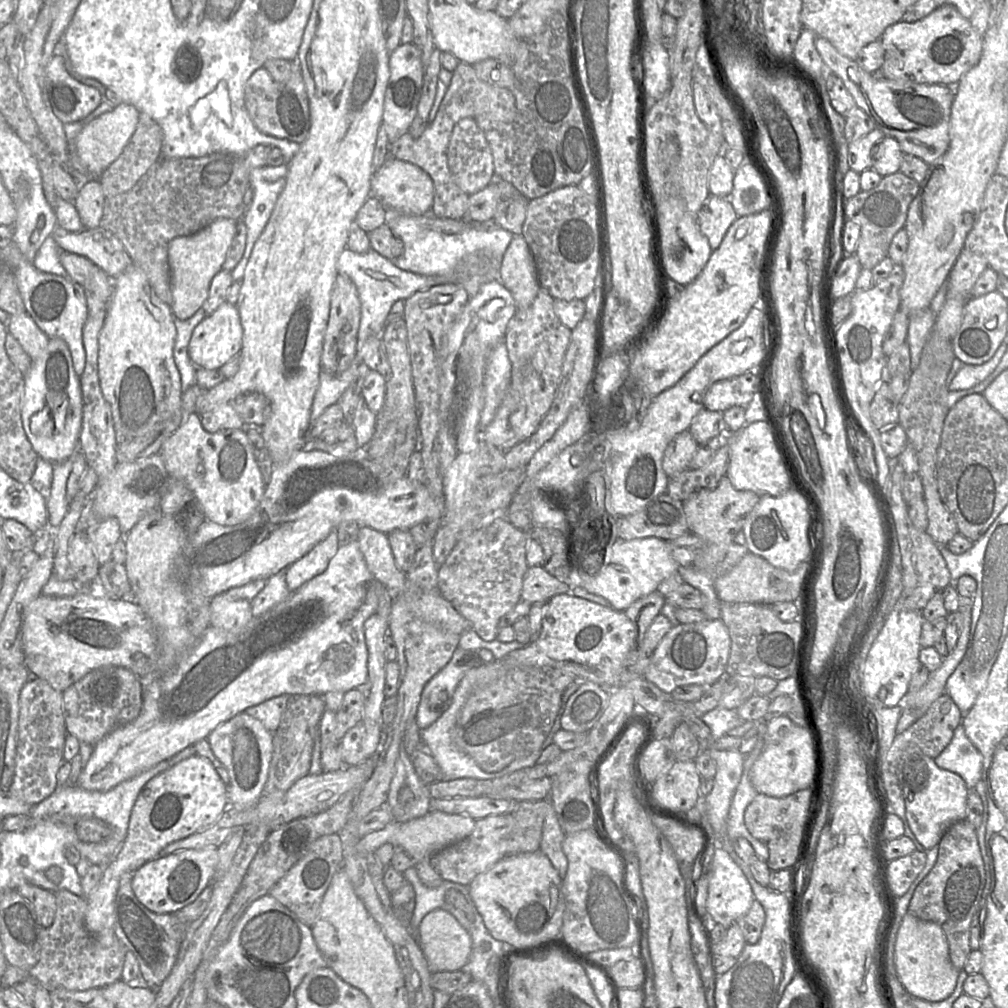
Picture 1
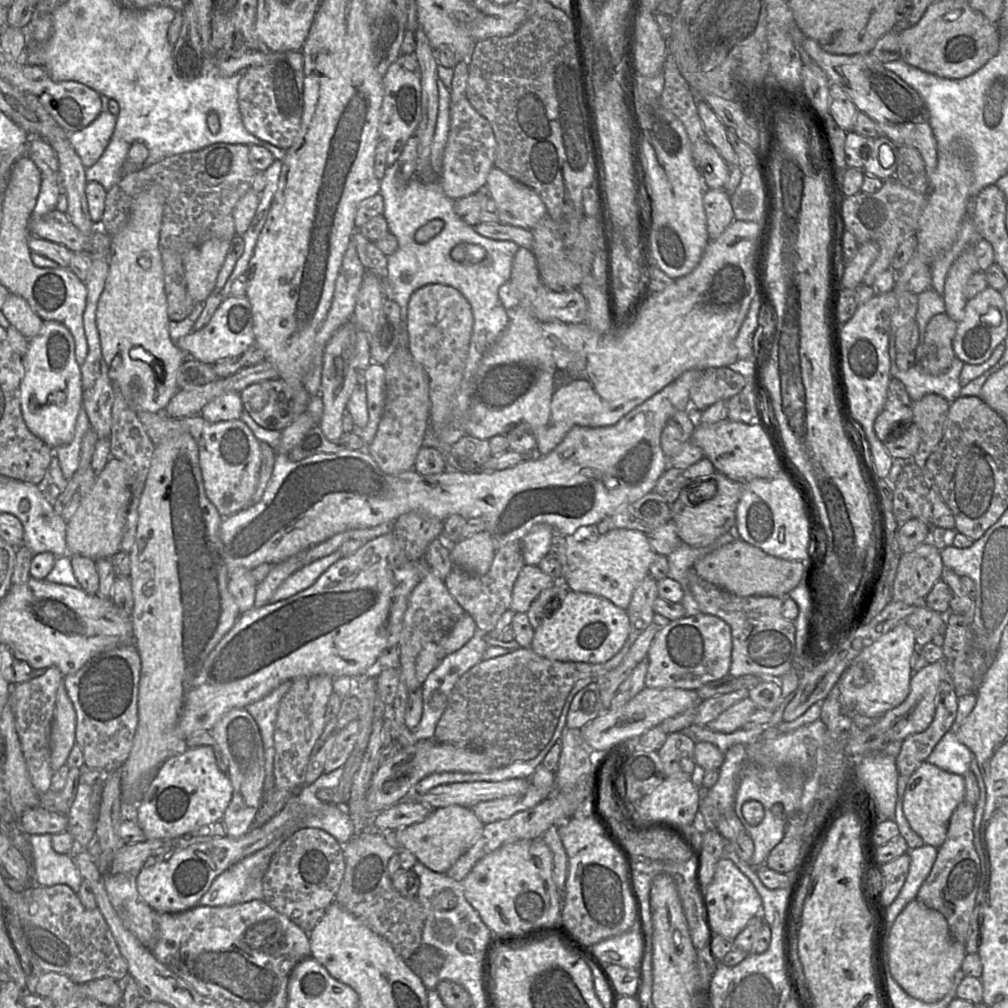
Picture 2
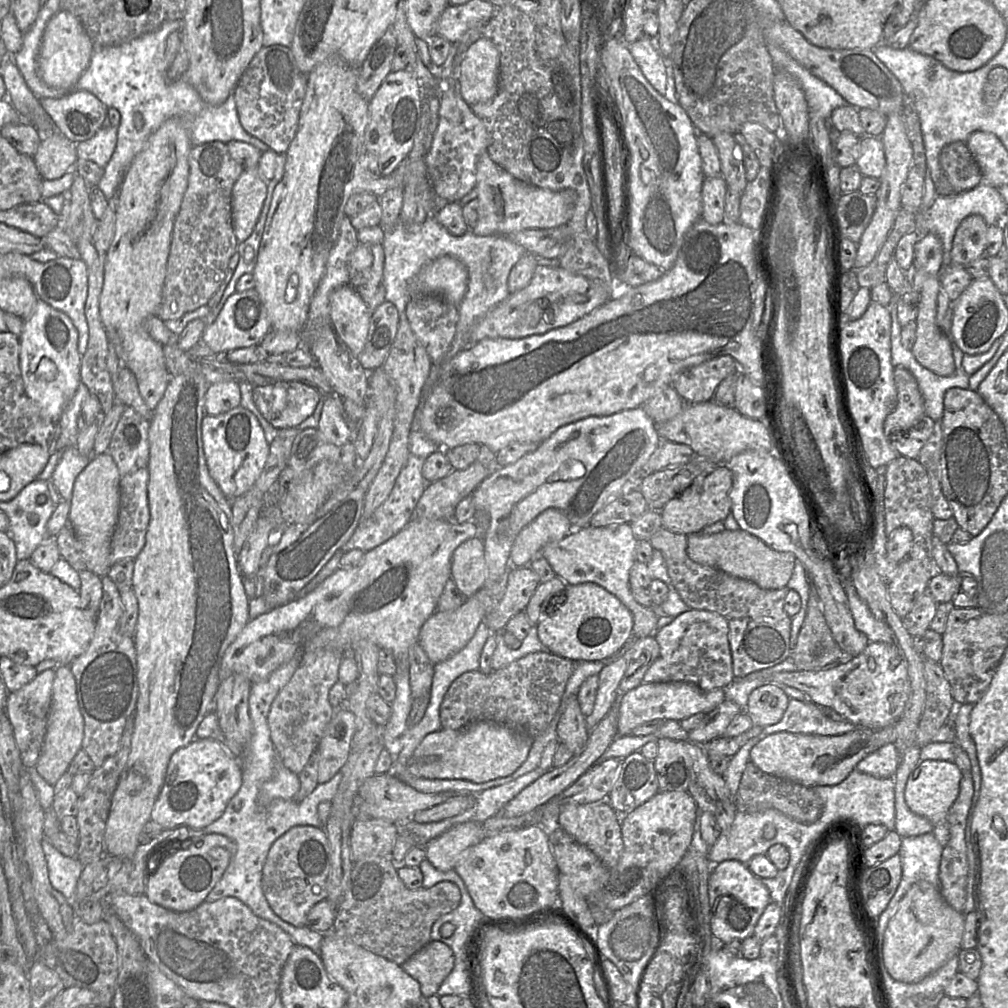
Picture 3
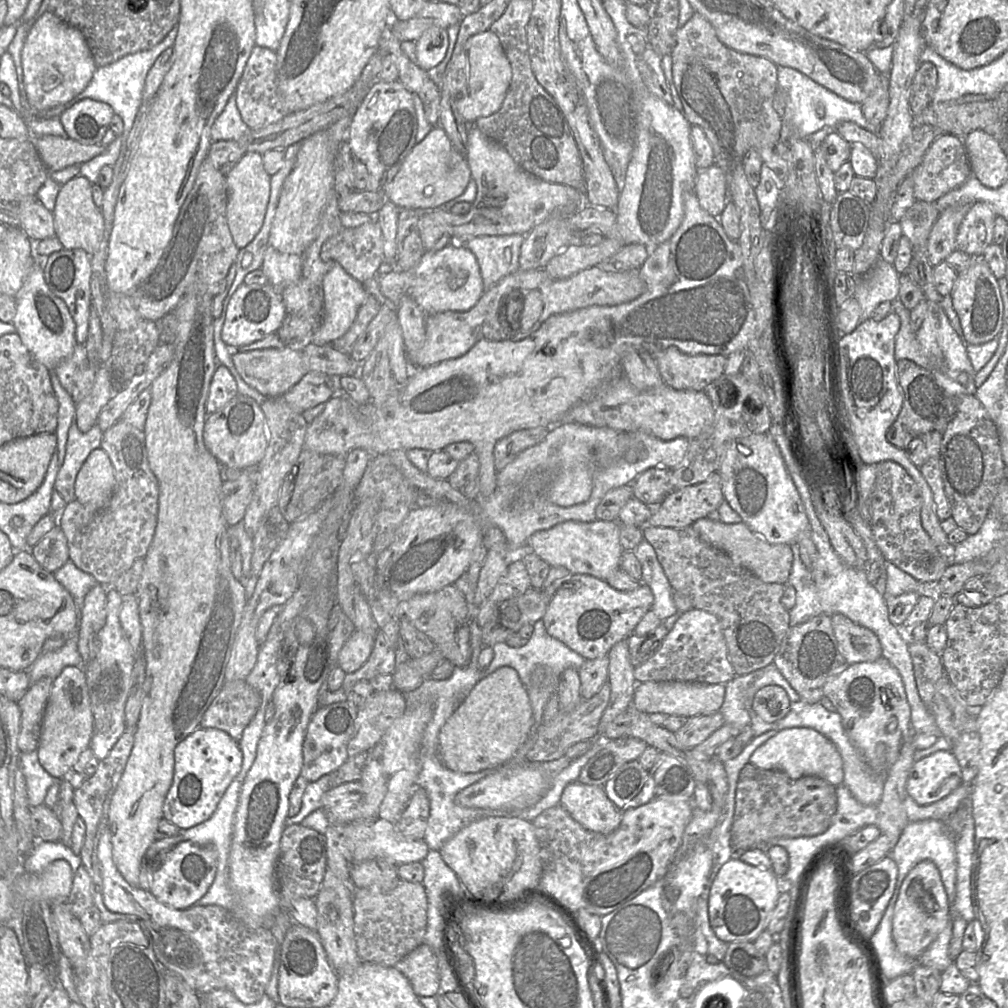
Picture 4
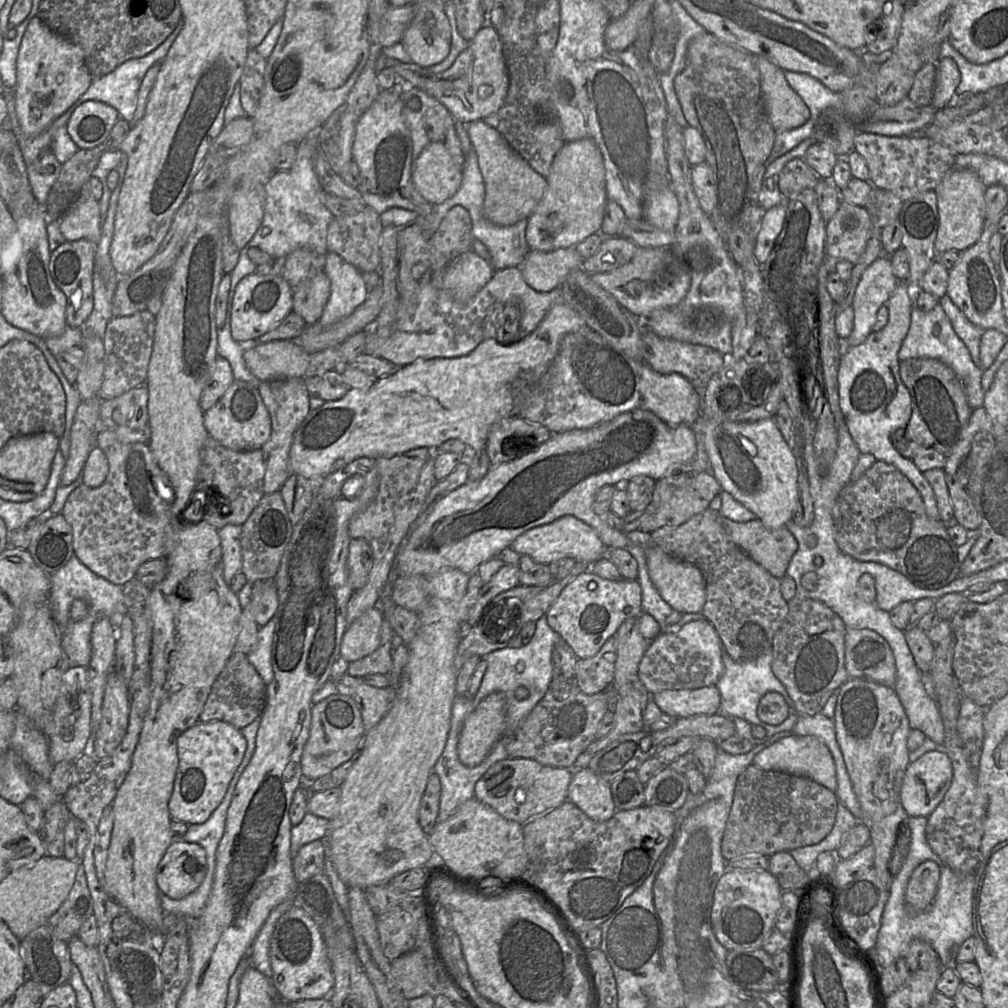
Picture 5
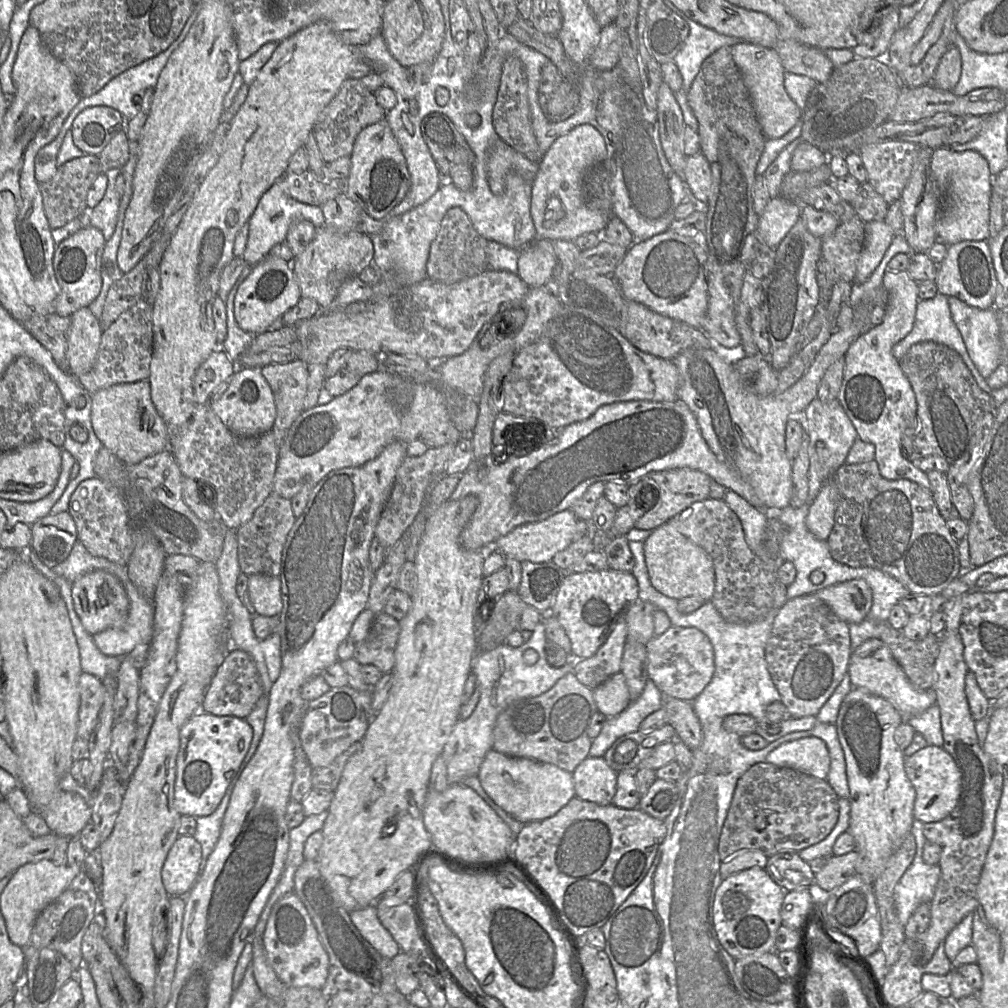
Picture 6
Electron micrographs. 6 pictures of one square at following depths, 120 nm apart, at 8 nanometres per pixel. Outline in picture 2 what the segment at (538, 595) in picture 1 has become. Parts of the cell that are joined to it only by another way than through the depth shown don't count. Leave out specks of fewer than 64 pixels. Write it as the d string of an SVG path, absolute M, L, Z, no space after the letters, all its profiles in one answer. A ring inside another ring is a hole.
M525 564L514 583L509 609L514 613L527 613L535 598L558 582L538 566Z

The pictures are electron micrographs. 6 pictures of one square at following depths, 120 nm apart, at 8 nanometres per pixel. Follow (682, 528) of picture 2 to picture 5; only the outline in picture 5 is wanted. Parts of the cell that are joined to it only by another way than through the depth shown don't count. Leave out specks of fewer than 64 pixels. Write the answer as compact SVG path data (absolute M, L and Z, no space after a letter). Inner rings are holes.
M702 472L676 489L653 515L642 521L639 530L652 533L664 526L679 526L706 510L721 490L713 473Z

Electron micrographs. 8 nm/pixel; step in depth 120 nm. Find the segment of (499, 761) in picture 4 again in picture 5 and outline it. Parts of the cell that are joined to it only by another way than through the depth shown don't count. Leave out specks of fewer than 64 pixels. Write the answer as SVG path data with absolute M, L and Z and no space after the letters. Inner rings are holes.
M498 691L487 695L467 715L457 744L462 764L475 767L485 759L505 733L506 710L506 695Z

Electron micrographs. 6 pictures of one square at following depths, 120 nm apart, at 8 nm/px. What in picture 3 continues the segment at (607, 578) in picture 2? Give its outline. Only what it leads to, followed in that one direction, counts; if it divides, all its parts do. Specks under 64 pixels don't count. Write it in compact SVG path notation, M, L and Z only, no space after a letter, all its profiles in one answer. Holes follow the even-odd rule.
M630 524L592 527L587 525L574 529L570 535L555 542L548 543L541 553L549 562L557 577L569 585L593 582L615 595L632 613L632 634L643 638L657 630L658 613L654 608L640 605L633 597L629 583L629 573L635 559L637 539Z

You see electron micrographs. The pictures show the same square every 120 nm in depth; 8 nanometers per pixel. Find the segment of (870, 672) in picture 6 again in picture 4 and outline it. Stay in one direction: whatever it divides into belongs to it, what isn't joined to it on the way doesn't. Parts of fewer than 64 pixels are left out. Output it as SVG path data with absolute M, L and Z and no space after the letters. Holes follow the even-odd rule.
M840 613L831 615L831 621L839 650L847 664L873 662L882 657L880 641L870 629Z

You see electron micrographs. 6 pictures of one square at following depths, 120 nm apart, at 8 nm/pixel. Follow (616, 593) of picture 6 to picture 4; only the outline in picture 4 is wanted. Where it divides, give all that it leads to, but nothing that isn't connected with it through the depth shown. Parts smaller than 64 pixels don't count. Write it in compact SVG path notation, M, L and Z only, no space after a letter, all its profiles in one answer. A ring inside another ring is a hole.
M572 574L552 596L542 621L550 636L584 659L594 659L608 655L613 645L629 637L653 601L654 595L646 584L640 583L632 591L620 591L597 577Z

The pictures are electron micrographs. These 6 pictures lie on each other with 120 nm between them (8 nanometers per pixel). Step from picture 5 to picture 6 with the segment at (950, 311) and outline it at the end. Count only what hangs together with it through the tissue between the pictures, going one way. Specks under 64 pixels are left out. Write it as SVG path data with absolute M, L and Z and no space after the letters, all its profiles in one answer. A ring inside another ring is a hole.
M948 297L948 303L970 358L982 377L987 379L1003 363L998 309L969 306L956 297Z

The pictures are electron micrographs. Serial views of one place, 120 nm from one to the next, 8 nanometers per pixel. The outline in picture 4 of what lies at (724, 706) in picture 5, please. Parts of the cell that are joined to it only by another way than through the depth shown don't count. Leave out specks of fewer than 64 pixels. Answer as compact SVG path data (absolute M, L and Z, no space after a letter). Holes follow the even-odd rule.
M772 663L762 668L763 673L753 683L749 685L745 691L745 707L750 715L750 727L755 727L756 723L763 724L763 720L753 711L752 703L755 694L763 687L768 685L778 685L782 687L789 699L790 703L801 700L799 694L791 687L789 682L780 673L776 666Z

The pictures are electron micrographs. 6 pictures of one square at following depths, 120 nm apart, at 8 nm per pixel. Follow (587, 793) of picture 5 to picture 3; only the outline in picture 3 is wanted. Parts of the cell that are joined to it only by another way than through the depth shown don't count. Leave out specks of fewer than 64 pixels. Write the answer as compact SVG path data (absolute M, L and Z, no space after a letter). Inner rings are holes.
M607 800L589 804L563 805L558 815L558 826L576 842L590 849L605 867L611 869L617 865L623 850L620 818Z

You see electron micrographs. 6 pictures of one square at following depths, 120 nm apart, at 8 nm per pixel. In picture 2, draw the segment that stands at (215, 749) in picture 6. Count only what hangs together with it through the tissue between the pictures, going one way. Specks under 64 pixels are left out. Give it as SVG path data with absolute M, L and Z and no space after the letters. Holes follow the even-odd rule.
M187 748L162 764L137 806L136 821L147 840L181 837L223 819L232 793L230 778L219 769L213 748Z

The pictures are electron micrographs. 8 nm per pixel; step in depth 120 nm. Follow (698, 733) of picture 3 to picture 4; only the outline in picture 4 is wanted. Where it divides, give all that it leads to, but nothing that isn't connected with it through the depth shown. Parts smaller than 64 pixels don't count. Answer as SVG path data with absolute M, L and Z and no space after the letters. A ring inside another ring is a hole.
M718 711L708 715L699 715L688 718L686 724L673 733L683 748L691 749L702 743L723 724L723 716Z

